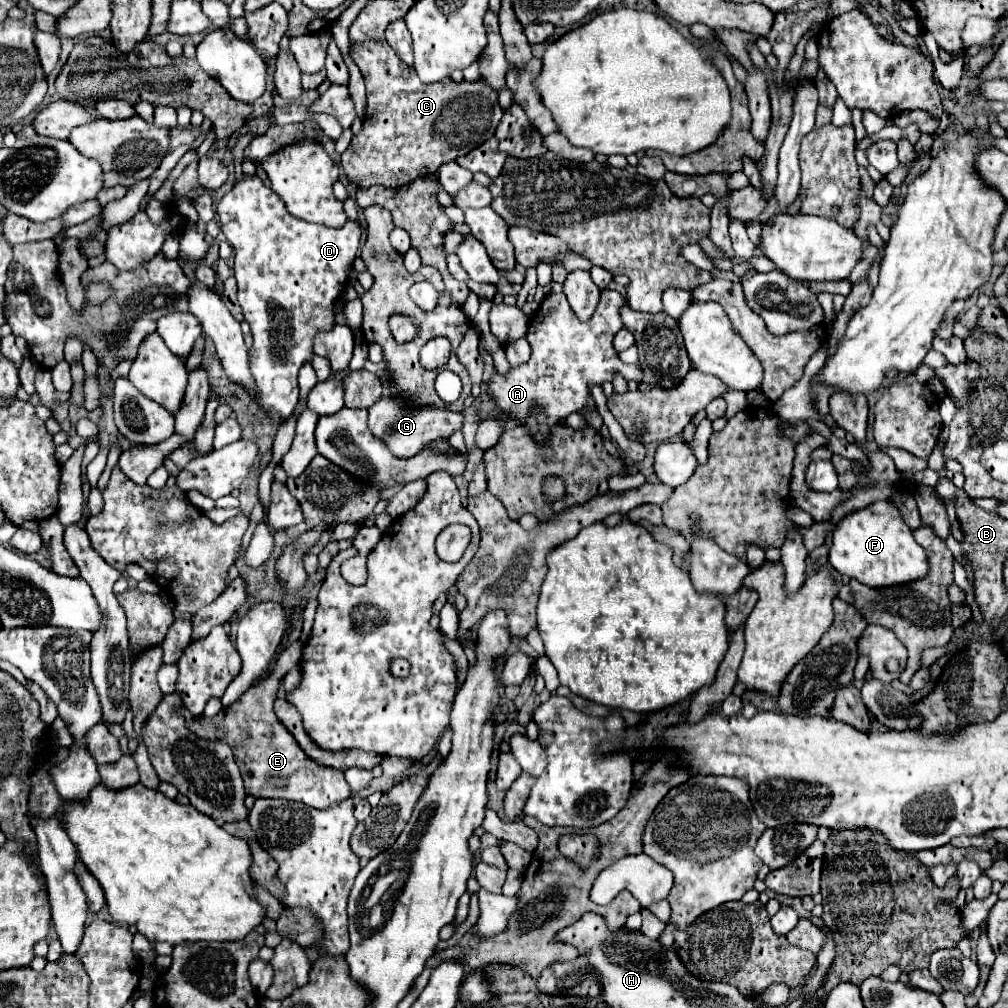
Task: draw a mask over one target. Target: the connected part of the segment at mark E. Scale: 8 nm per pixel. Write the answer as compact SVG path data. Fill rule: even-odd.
M292 642L278 656L276 666L266 680L252 686L252 690L246 690L232 706L222 708L214 718L200 716L188 722L186 726L204 740L220 740L232 748L248 796L286 798L324 810L334 802L346 800L350 796L350 786L346 784L342 770L320 766L310 756L304 754L304 750L298 746L292 734L288 734L288 730L284 730L284 726L278 722L270 702L276 700L280 678L300 662L300 656L302 656L300 642ZM246 702L248 702L248 710L246 710Z

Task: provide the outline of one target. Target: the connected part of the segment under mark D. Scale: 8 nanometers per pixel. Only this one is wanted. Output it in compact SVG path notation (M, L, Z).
M244 176L240 186L232 188L226 196L218 200L218 222L232 244L234 250L234 276L238 280L238 302L242 306L242 314L252 328L254 344L248 352L250 356L250 372L254 376L256 394L250 398L252 408L258 412L276 412L282 418L288 418L298 402L298 370L310 360L312 354L312 338L316 330L324 326L332 326L332 302L340 298L348 276L346 268L356 258L360 244L360 224L356 220L346 220L342 228L328 228L322 224L312 224L288 214L280 196L262 184L258 176Z

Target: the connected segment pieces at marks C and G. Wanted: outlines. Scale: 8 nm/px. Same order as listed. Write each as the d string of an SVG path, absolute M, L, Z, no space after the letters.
M362 42L350 48L366 80L368 108L362 130L340 156L340 164L358 188L374 184L394 188L408 180L436 174L440 162L464 156L494 136L502 110L496 92L482 82L442 80L424 84L414 66L404 64L386 44Z
M384 396L380 398L372 408L368 408L368 428L370 432L382 440L388 450L398 458L410 458L416 456L428 442L434 442L436 438L450 436L454 430L462 426L462 412L450 412L440 410L432 406L414 406L408 400L400 396Z

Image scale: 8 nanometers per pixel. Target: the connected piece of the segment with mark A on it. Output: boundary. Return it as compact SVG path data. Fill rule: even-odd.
M604 288L596 312L588 322L582 322L576 318L562 292L550 292L550 298L546 298L530 316L530 360L510 368L508 374L492 374L488 382L488 396L500 410L502 418L516 420L532 432L544 460L552 458L552 428L564 424L572 412L580 412L586 406L590 398L590 384L612 382L616 374L622 374L626 380L640 380L640 366L620 362L618 352L612 346L612 338L624 326L620 318L620 310L624 306L626 298L620 292Z

